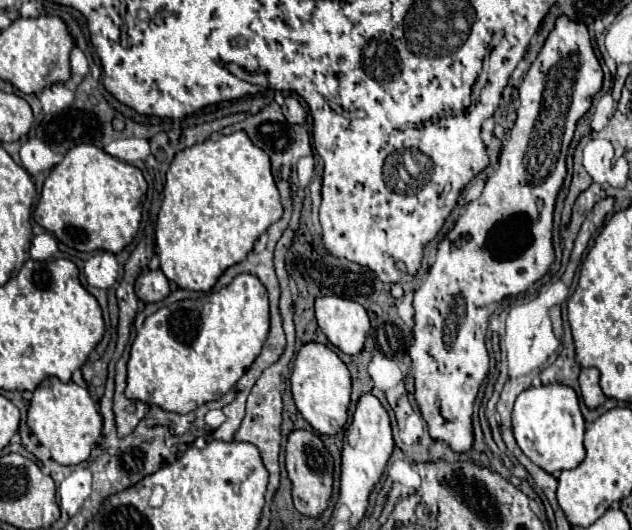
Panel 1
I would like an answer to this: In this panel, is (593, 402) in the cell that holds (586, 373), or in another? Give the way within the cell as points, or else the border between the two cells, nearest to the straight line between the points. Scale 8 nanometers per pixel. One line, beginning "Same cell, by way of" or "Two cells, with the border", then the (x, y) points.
Same cell, by way of (583, 380)

